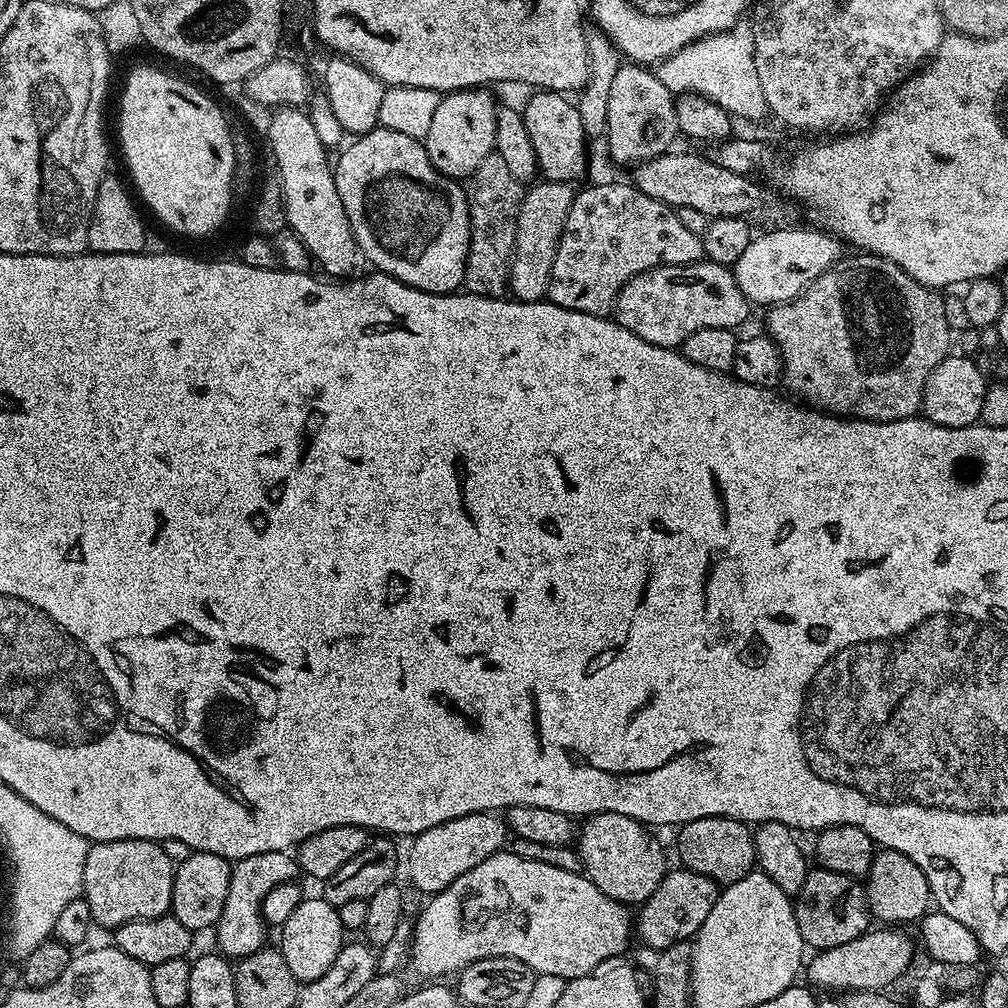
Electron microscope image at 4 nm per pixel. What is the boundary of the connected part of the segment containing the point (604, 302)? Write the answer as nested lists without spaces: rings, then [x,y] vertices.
[[[631,182],[581,187],[556,245],[547,299],[566,310],[608,316],[630,278],[661,264],[696,263],[705,255],[704,241],[684,225],[680,216],[683,215],[677,209],[642,194]]]

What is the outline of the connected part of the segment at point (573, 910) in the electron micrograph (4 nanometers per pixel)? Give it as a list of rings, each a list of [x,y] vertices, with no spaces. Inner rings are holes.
[[[501,850],[486,858],[484,862],[479,862],[473,869],[467,870],[460,878],[455,878],[454,882],[447,886],[446,889],[433,895],[429,899],[428,905],[420,912],[420,917],[414,920],[414,931],[411,937],[410,945],[410,964],[412,968],[421,976],[421,981],[432,982],[443,972],[452,972],[458,974],[466,966],[470,966],[475,960],[481,960],[489,956],[490,958],[518,958],[518,962],[522,962],[526,966],[530,966],[533,972],[545,976],[546,974],[554,974],[558,978],[562,978],[566,982],[574,978],[582,978],[586,974],[590,974],[597,966],[604,964],[606,958],[614,958],[615,956],[627,953],[628,939],[634,936],[634,916],[632,916],[625,905],[619,904],[614,898],[610,898],[606,894],[602,894],[602,890],[598,890],[598,886],[594,886],[594,882],[590,882],[587,876],[579,872],[571,872],[570,870],[558,870],[558,866],[546,866],[546,862],[534,862],[530,858],[518,858],[518,854],[514,854],[510,850]]]

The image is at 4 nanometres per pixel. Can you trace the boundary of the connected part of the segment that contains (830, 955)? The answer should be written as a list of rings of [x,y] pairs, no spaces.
[[[882,926],[869,929],[851,942],[844,942],[840,946],[821,949],[809,959],[806,966],[808,981],[817,989],[828,990],[883,991],[890,988],[890,984],[898,981],[911,969],[913,965],[915,941],[903,929],[894,926]]]

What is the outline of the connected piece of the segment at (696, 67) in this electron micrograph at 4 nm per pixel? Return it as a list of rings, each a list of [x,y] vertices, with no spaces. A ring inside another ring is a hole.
[[[741,22],[725,32],[715,32],[712,36],[695,40],[670,58],[660,61],[654,71],[673,94],[704,96],[711,104],[725,108],[733,117],[760,120],[769,115],[755,69],[754,34],[747,23]]]

